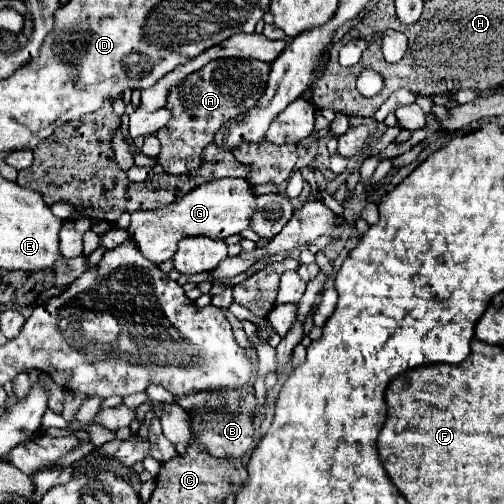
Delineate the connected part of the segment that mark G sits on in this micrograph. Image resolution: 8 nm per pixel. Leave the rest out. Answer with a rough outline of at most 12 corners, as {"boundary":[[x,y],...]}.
{"boundary":[[243,178],[205,182],[129,234],[155,264],[185,236],[223,240],[251,226],[257,194]]}

